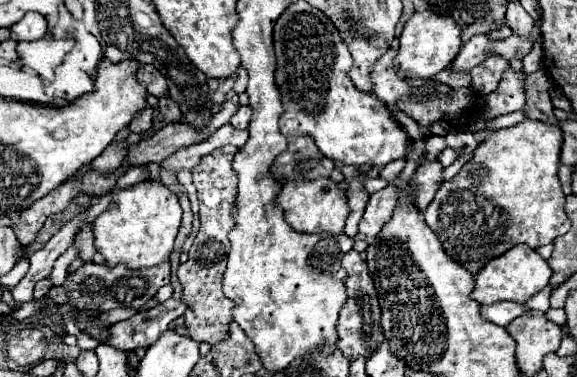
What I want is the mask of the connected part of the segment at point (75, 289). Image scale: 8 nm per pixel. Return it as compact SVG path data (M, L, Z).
M170 259L164 263L150 267L148 271L128 271L124 265L108 267L108 265L96 265L96 263L86 263L78 271L70 273L64 281L64 289L72 305L80 311L110 311L116 307L142 307L148 299L152 299L162 285L170 283Z

